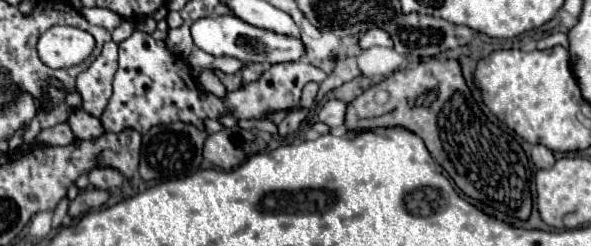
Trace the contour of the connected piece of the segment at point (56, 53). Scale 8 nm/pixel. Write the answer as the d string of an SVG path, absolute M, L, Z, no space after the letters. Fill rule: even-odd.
M52 26L38 40L38 56L50 68L70 68L94 50L94 36L74 26Z

